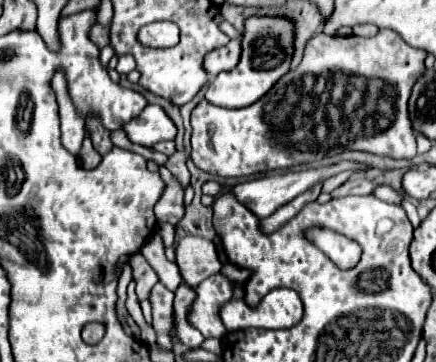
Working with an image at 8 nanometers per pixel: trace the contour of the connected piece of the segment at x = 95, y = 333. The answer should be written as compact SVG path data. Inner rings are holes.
M97 322L87 323L87 326L83 328L83 340L90 345L97 344L103 338L104 334L104 325Z

